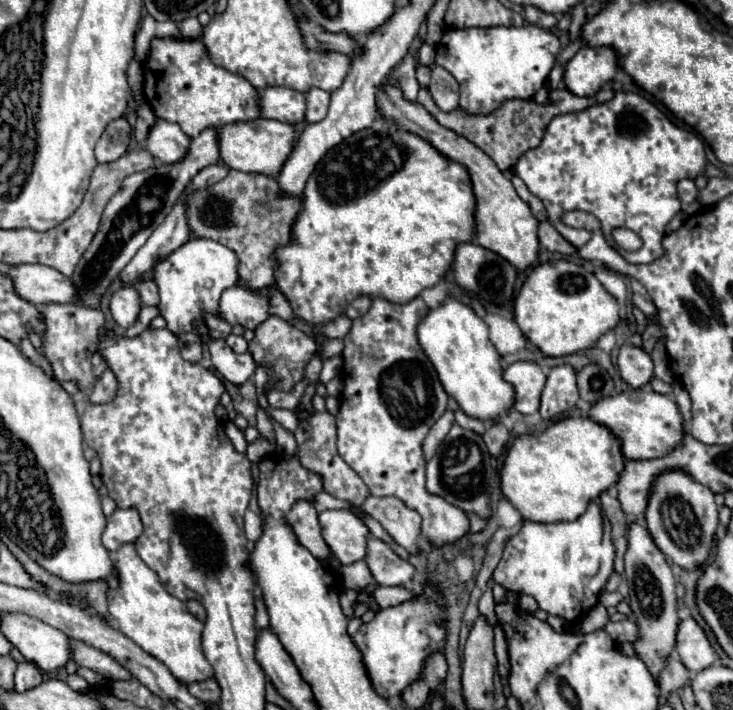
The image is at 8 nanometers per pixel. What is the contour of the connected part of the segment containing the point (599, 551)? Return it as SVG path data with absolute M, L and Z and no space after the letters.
M594 498L586 512L572 522L524 522L520 532L508 540L504 556L494 570L494 580L508 590L534 596L538 606L548 614L580 622L598 602L600 588L612 572L614 546L608 532L604 534L600 498Z

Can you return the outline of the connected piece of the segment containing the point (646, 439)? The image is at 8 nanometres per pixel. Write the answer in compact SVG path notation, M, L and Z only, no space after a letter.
M650 386L632 388L616 396L608 396L590 406L590 418L606 426L622 444L626 460L652 460L662 458L670 448L678 446L684 436L684 420L676 402L670 396L654 392Z

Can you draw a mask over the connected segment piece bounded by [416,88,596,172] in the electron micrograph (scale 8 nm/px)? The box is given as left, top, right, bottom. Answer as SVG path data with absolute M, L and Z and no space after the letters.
M420 88L418 92L418 98L416 98L442 126L458 132L460 136L468 138L470 142L474 142L478 148L482 148L494 162L496 166L504 172L504 170L510 170L516 160L540 146L542 142L542 136L544 136L544 128L548 126L548 122L554 118L554 116L560 116L560 114L568 114L568 112L578 112L578 110L584 110L594 102L594 98L580 98L580 96L574 96L572 92L568 90L550 90L548 94L548 102L546 104L538 104L534 100L506 100L502 106L498 106L496 110L492 110L490 114L468 114L464 112L460 106L456 110L450 110L450 112L442 112L436 102L432 100L428 88Z

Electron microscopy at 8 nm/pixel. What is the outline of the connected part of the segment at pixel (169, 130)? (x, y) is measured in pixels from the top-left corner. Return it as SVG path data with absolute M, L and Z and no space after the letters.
M156 118L146 138L146 150L160 162L174 164L188 152L190 138L180 130L178 124Z

